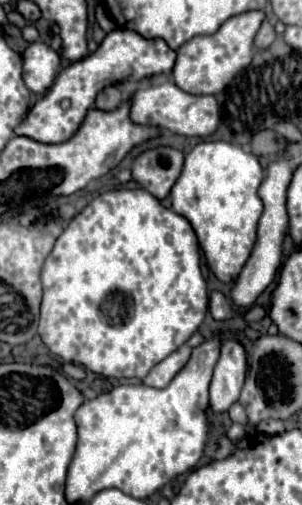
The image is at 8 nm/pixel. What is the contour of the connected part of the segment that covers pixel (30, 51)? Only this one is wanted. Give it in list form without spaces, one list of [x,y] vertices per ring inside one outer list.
[[[33,41],[23,51],[23,81],[25,85],[37,93],[43,95],[55,81],[59,71],[61,59],[59,55],[45,45],[43,41]]]

